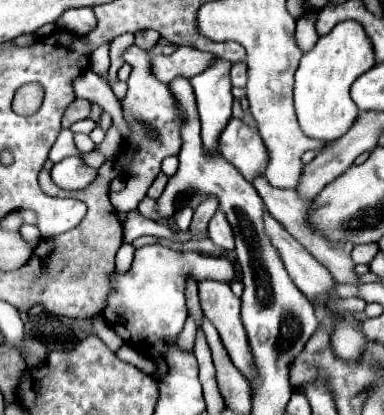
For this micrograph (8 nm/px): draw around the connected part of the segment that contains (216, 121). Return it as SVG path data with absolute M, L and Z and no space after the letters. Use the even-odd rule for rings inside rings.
M215 60L211 68L191 78L201 118L201 140L207 154L219 154L219 136L231 118L231 62Z

